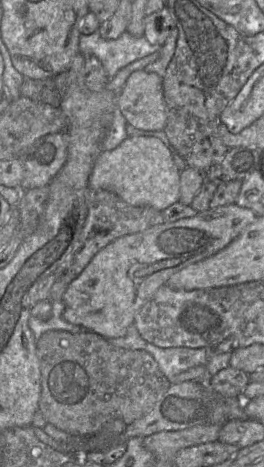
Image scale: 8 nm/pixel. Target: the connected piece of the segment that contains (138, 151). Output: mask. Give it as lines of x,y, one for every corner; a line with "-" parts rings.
128,137
112,150
102,150
95,160
89,177
89,188
108,190
132,206
149,206
164,211
180,198
180,170
174,163
171,151
157,137

